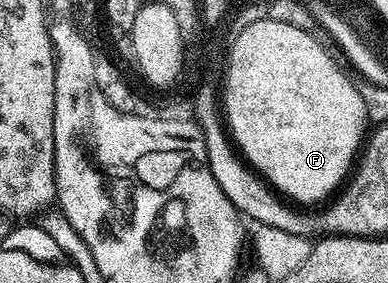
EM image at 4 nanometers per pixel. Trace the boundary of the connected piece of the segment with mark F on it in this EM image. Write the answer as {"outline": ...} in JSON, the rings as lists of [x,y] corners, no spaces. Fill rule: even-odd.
{"outline":[[[261,17],[248,25],[230,46],[229,67],[224,76],[224,119],[229,134],[244,159],[246,154],[245,162],[250,162],[275,187],[275,192],[283,191],[278,193],[295,204],[318,205],[333,196],[343,186],[363,146],[368,131],[366,106],[356,93],[353,78],[346,74],[320,45],[316,45],[313,34],[281,20]]]}

